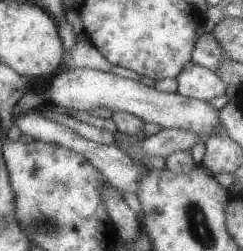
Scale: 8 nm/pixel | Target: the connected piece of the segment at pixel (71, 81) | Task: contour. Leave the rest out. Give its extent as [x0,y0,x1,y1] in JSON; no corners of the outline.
[46,67,220,137]

